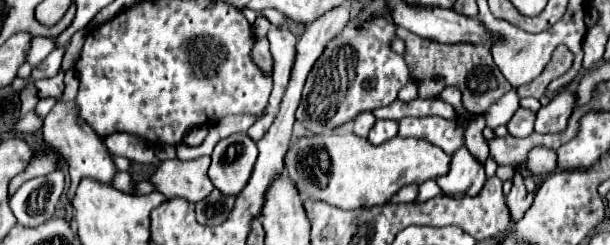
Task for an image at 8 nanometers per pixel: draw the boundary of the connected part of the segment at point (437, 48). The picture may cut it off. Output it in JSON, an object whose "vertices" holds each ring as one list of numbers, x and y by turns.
{"vertices":[[404,33,406,43,406,63,410,65,410,77,418,85,420,97,434,97,446,85,454,85,462,91,464,107,474,113,486,113,488,107,508,93,508,81,500,75,500,69,492,61,490,49,486,45,474,43,438,43,432,39,418,37,414,33]]}

